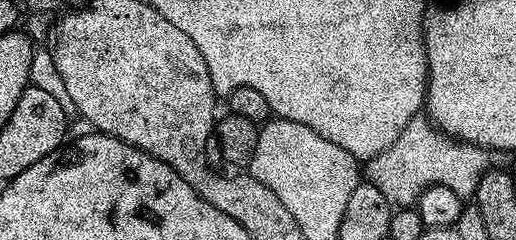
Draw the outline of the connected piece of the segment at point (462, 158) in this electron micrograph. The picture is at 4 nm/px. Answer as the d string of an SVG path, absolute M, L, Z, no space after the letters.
M418 117L409 122L388 149L364 164L363 175L394 208L412 207L431 185L445 185L463 197L472 196L485 172L490 170L489 158L486 148L447 137L428 118Z

